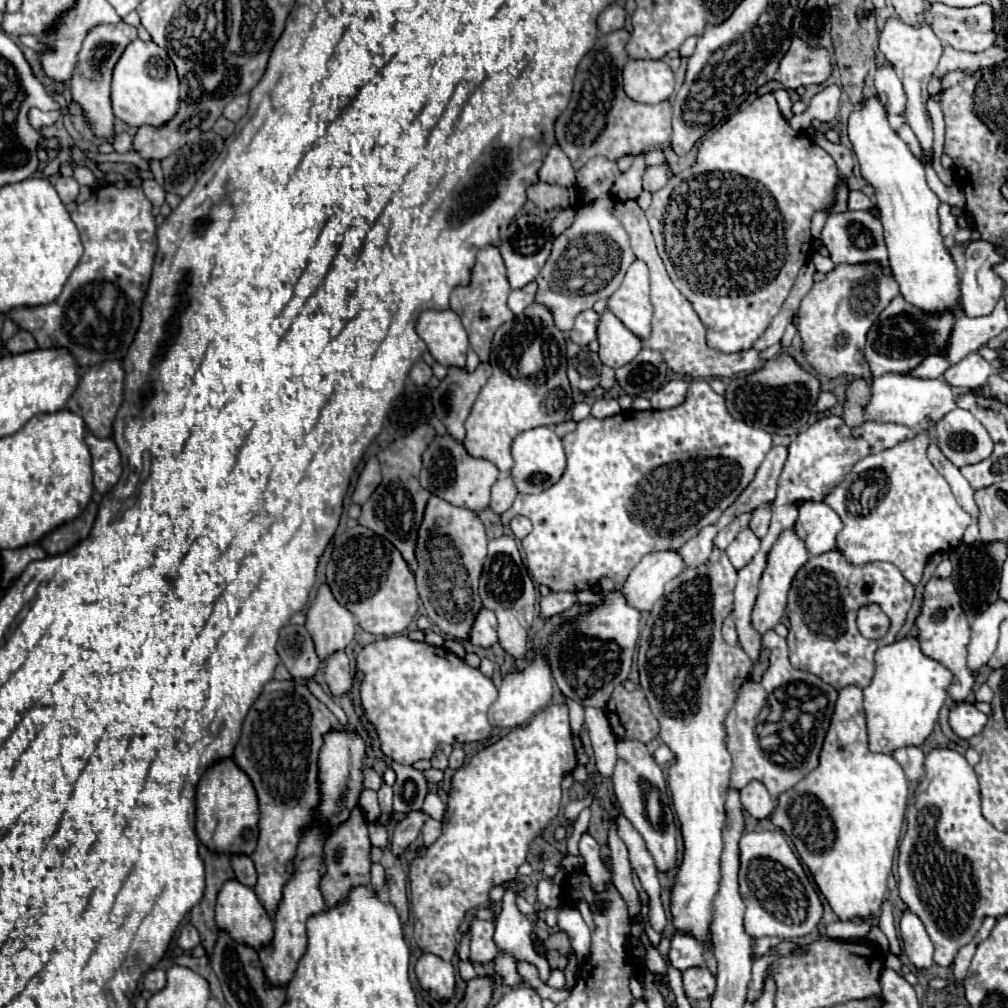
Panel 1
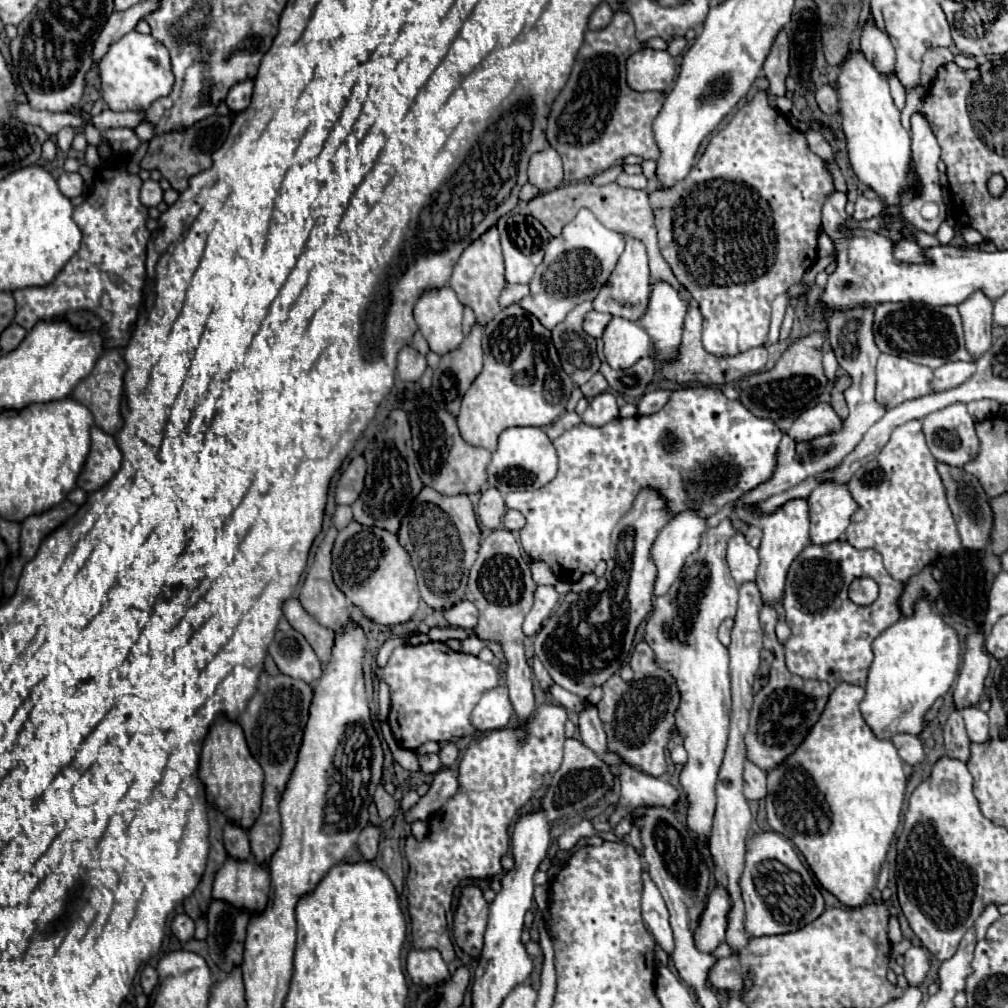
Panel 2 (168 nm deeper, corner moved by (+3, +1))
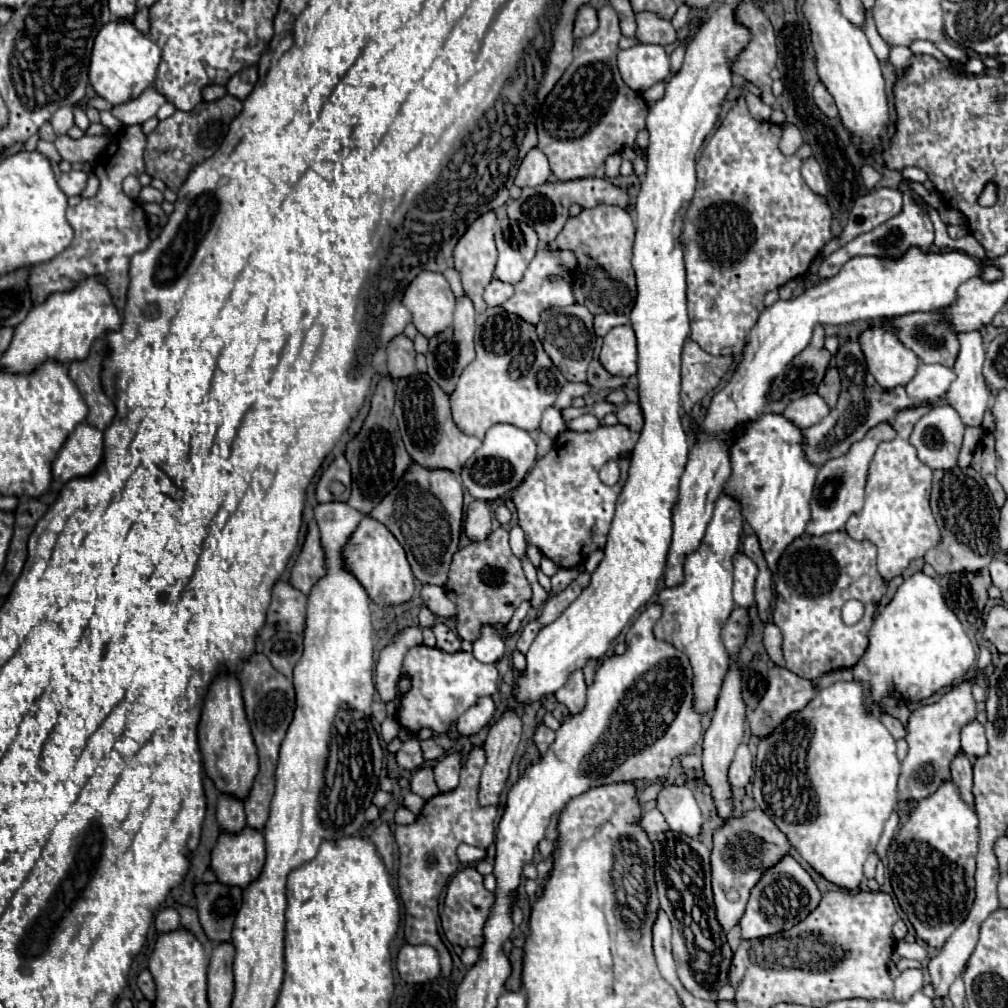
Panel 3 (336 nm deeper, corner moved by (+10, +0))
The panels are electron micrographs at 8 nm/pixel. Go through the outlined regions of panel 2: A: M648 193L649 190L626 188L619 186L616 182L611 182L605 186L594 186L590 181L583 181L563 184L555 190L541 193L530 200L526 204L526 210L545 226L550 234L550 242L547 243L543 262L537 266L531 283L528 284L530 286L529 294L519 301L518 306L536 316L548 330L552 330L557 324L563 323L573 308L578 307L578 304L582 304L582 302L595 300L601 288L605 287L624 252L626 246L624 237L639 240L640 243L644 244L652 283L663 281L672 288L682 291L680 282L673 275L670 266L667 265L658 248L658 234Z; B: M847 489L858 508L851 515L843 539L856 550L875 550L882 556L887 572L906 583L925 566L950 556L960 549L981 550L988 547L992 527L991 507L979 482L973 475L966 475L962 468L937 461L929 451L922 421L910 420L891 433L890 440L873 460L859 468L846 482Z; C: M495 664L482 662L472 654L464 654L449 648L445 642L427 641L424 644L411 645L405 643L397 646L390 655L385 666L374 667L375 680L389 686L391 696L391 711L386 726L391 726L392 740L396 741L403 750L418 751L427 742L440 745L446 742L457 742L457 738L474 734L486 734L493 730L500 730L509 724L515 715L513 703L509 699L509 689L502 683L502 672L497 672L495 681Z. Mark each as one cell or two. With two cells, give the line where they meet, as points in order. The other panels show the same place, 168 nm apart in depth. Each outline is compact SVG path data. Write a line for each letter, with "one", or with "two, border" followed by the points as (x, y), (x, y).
A: two, border (550, 237), (557, 235), (583, 207), (586, 207), (604, 226), (617, 231), (623, 237)
B: two, border (938, 461), (935, 465), (936, 471), (944, 486), (946, 500), (956, 524), (962, 548)
C: two, border (501, 683), (489, 689), (474, 705), (470, 714), (470, 723), (477, 733)

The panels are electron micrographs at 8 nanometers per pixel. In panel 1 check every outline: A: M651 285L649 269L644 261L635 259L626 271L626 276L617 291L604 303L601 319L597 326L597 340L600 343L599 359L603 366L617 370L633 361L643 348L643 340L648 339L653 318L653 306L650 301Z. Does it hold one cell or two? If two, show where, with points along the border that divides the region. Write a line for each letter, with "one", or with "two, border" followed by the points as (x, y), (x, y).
A: two, border (603, 309), (609, 310), (642, 340)

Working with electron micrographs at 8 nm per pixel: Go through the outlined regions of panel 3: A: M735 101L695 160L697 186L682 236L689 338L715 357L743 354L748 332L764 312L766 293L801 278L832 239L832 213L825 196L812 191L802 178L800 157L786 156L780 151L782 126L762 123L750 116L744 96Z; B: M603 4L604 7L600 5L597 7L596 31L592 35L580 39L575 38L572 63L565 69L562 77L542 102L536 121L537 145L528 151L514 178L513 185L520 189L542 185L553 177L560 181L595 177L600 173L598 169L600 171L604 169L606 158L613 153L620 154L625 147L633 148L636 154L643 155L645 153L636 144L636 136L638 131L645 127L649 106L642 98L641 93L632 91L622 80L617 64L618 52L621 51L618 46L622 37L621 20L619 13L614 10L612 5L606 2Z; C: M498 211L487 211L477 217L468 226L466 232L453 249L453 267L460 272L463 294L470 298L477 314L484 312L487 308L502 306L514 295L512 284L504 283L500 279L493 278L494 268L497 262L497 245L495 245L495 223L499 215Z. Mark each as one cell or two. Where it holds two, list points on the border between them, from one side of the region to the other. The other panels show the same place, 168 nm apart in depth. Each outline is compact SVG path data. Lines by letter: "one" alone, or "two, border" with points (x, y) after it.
A: one
B: two, border (536, 146), (547, 159), (552, 177)
C: two, border (492, 277), (482, 292), (482, 298), (487, 307)

